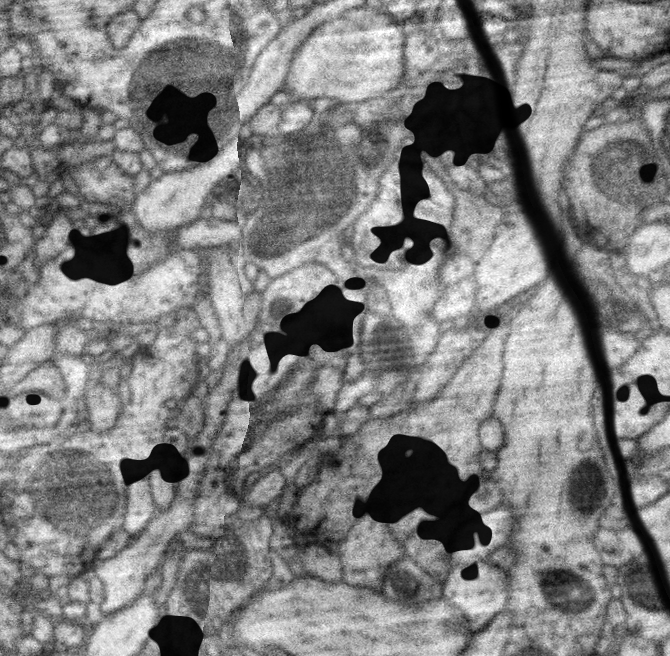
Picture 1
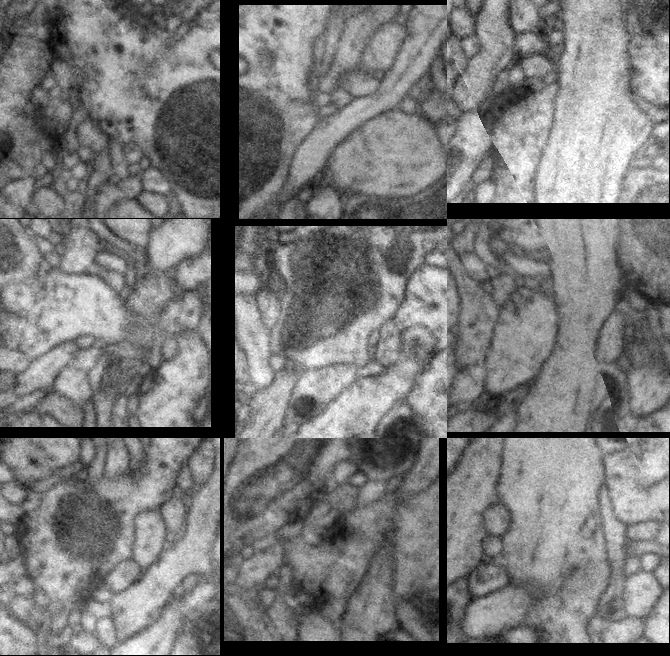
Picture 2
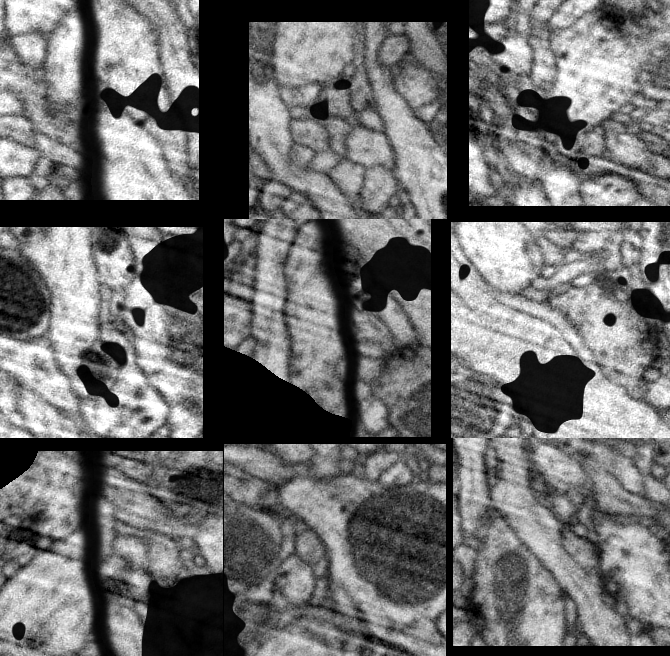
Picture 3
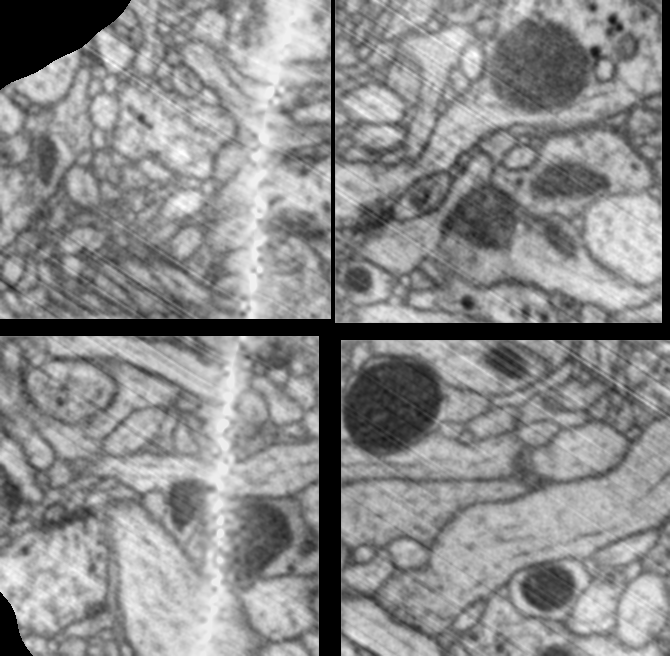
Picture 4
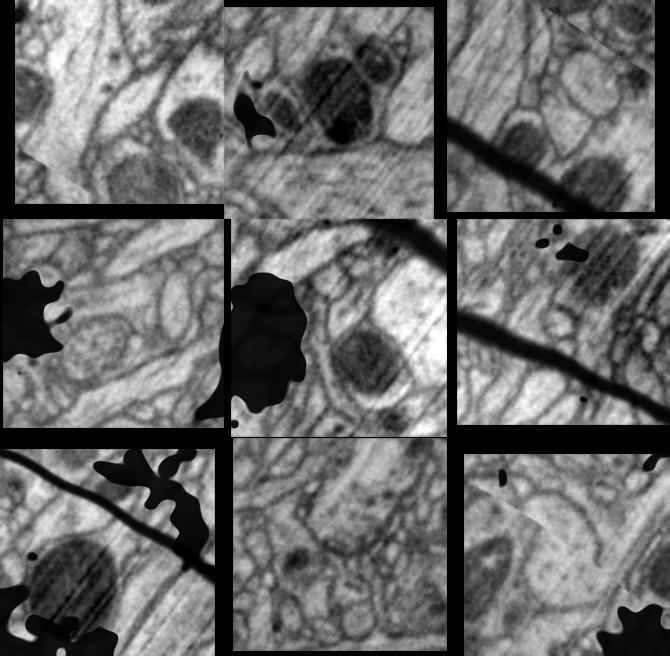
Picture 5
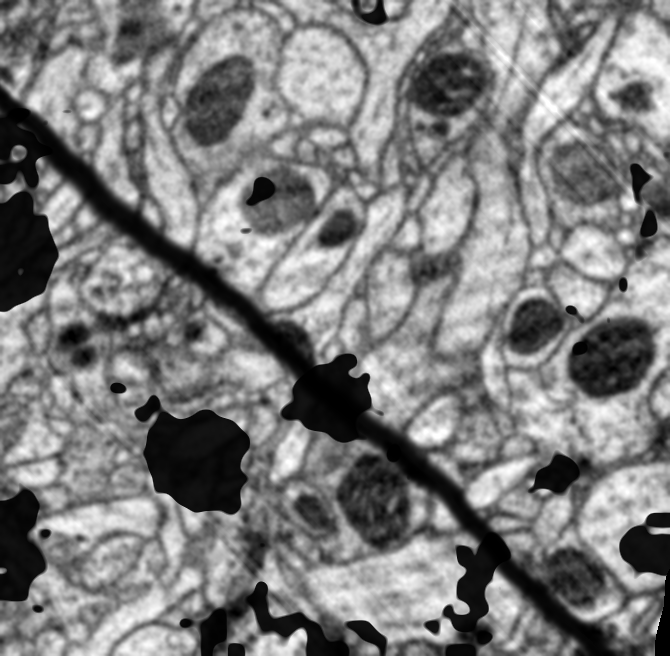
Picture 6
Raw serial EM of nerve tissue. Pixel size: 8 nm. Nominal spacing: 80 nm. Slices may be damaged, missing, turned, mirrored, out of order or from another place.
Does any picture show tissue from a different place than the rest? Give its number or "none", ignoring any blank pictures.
none

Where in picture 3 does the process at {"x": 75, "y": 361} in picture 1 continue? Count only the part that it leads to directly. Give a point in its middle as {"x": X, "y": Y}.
{"x": 515, "y": 52}

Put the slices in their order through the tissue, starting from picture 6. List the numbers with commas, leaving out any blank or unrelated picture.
6, 5, 4, 3, 2, 1

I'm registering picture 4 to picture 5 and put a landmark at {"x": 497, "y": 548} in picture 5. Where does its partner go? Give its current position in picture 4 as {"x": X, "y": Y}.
{"x": 590, "y": 178}

